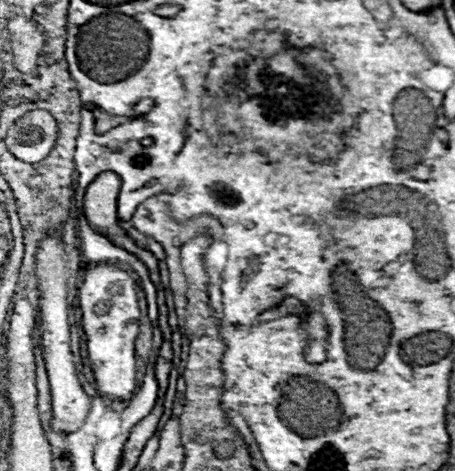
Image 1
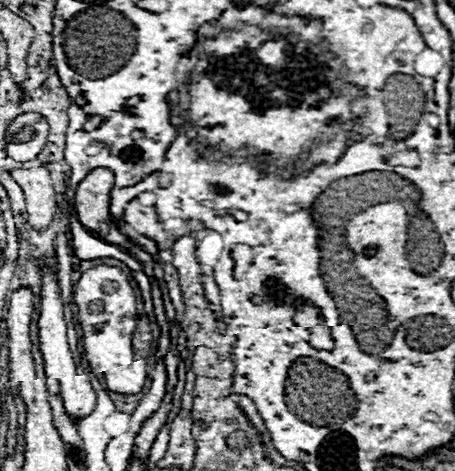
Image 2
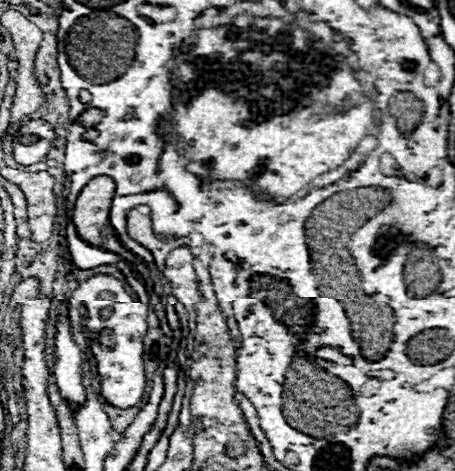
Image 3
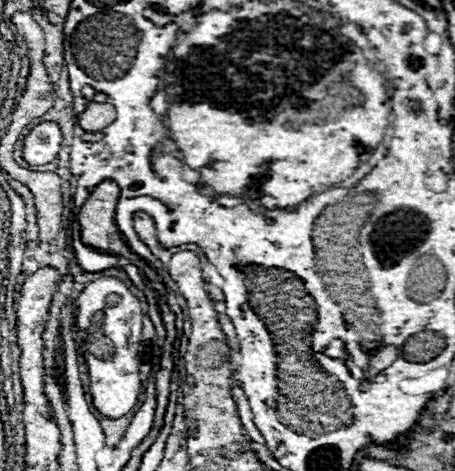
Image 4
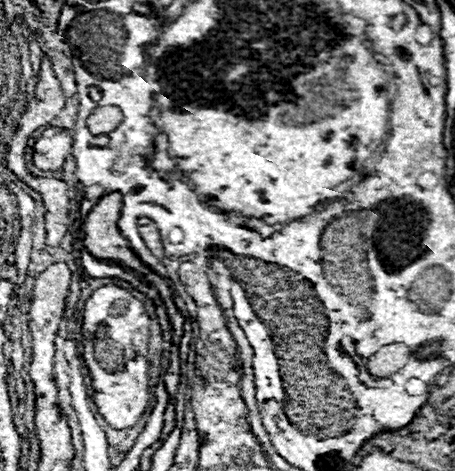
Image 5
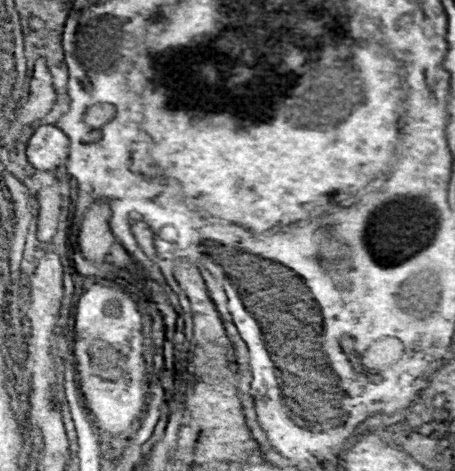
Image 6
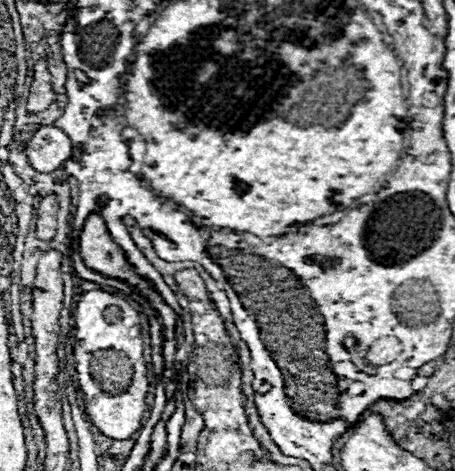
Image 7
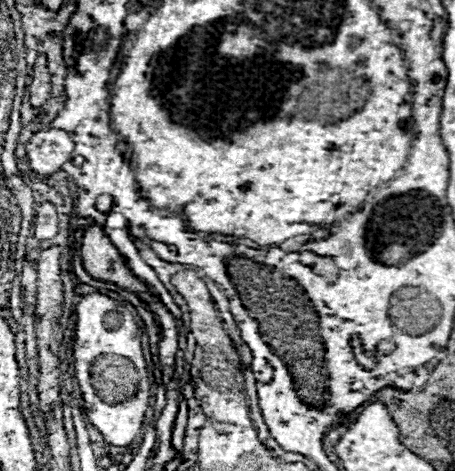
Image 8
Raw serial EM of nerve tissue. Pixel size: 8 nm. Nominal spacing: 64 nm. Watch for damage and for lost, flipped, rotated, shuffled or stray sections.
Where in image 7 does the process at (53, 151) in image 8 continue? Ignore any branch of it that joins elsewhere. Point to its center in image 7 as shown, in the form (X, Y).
(50, 148)

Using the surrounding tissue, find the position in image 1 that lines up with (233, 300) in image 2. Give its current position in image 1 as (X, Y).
(237, 308)

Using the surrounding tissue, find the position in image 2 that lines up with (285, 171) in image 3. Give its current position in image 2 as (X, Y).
(283, 160)

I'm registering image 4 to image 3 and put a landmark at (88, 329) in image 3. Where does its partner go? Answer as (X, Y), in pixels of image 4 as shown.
(81, 330)

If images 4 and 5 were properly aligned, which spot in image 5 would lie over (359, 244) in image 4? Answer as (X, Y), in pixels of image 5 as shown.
(366, 248)

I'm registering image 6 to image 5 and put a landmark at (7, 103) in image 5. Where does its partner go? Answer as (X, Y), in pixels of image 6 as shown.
(0, 99)

